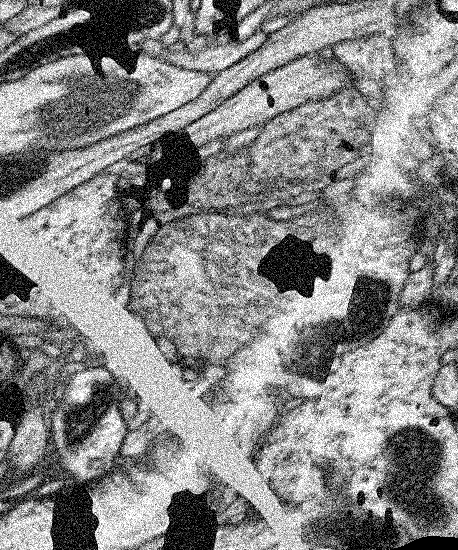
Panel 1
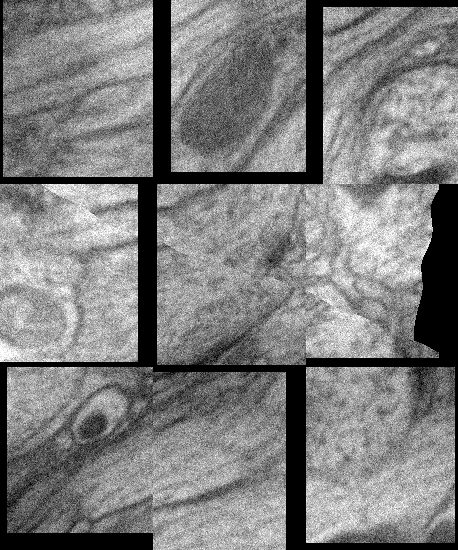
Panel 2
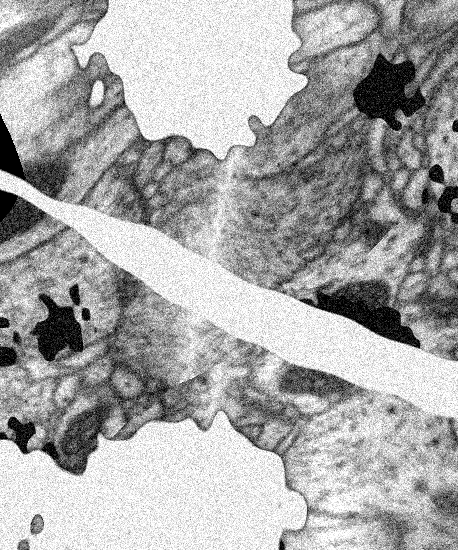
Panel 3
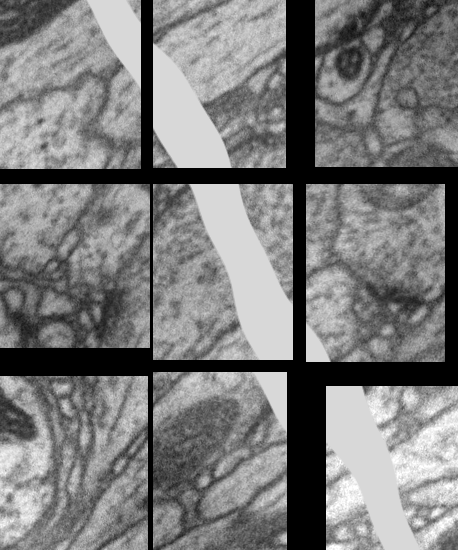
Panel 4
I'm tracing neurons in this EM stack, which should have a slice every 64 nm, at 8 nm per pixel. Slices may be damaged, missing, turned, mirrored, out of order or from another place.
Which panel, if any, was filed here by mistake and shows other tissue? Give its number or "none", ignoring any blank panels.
none

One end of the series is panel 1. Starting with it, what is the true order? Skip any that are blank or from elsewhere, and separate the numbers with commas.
1, 3, 4, 2

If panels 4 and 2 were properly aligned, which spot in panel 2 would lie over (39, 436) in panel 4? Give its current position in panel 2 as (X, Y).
(369, 170)

